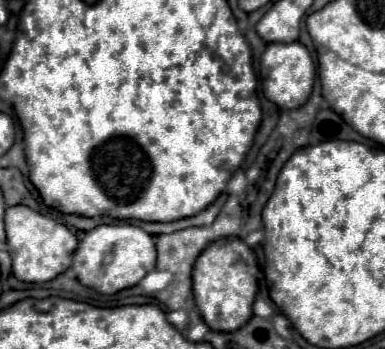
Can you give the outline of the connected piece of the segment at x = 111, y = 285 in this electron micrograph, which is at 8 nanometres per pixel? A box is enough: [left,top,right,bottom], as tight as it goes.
[73,224,155,294]

